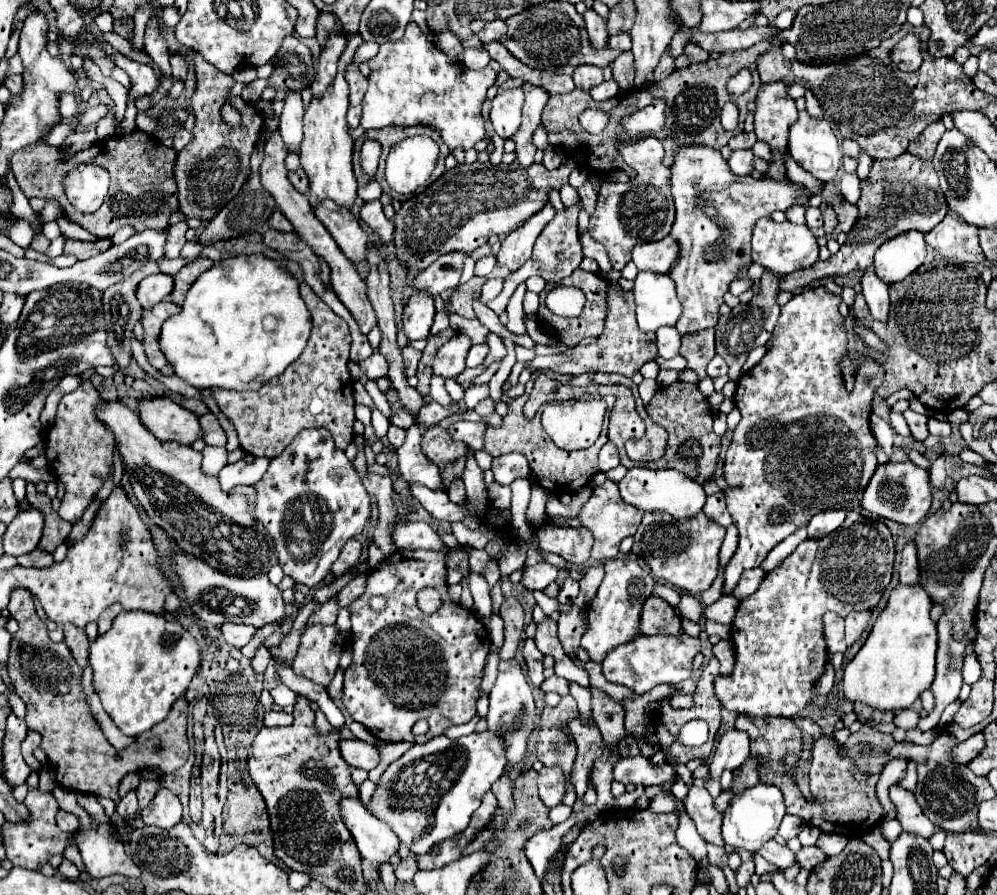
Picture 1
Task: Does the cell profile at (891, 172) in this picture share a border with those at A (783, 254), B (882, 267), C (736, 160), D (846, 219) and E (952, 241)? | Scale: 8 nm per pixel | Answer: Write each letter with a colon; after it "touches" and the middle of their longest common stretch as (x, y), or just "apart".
A: touches (801, 269)
B: touches (891, 239)
C: apart
D: touches (856, 220)
E: touches (937, 223)

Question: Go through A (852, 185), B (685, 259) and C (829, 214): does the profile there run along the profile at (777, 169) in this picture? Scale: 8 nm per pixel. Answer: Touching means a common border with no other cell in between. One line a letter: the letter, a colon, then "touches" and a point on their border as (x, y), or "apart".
A: apart
B: touches (776, 180)
C: apart

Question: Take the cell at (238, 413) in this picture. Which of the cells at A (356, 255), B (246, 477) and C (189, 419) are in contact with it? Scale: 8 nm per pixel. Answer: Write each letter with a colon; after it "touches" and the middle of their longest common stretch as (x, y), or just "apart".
A: apart
B: touches (263, 456)
C: apart

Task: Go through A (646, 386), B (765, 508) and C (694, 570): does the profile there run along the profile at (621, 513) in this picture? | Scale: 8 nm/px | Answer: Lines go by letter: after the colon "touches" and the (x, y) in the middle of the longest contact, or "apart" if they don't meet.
A: apart
B: apart
C: touches (639, 525)

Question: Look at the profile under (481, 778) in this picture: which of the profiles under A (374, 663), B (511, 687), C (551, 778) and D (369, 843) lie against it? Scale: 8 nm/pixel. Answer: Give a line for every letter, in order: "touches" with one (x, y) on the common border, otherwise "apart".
A: touches (428, 740)
B: touches (503, 744)
C: apart
D: touches (383, 822)

